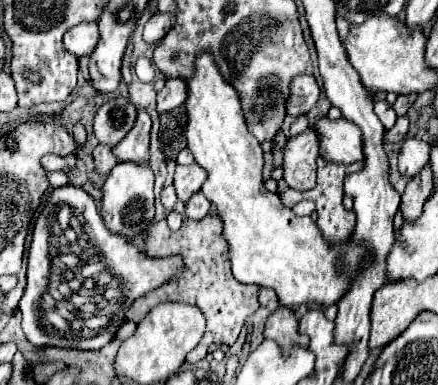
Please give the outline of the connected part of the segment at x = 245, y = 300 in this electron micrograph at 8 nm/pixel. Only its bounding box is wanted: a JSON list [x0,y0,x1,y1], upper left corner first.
[124,214,260,364]

